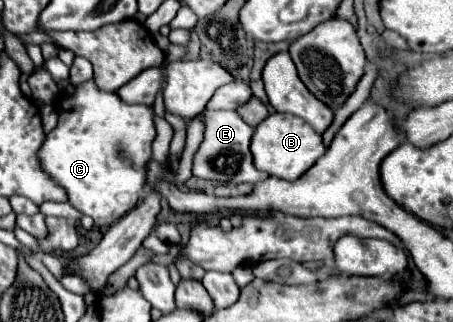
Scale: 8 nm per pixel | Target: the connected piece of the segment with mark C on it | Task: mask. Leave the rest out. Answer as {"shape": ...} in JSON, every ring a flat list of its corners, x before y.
{"shape":[[92,80,76,86,76,94,62,100,62,110,64,114,58,114,58,126,46,136,46,142,40,148,38,156,42,168,54,182,66,188,70,204,76,210,90,216,98,228,110,228,138,204,140,192,146,186,146,164,152,160,152,142,156,138,154,112,144,104,124,104,116,92,102,92]]}

